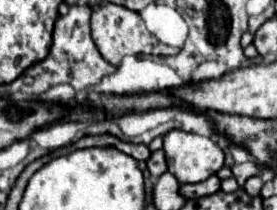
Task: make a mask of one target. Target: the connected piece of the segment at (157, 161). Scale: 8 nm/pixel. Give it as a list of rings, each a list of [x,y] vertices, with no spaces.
[[[160,149],[160,151],[154,151],[152,155],[150,155],[150,159],[146,161],[146,165],[148,165],[148,171],[150,171],[150,177],[152,179],[158,179],[164,171],[166,171],[166,159],[164,159],[164,151]]]

